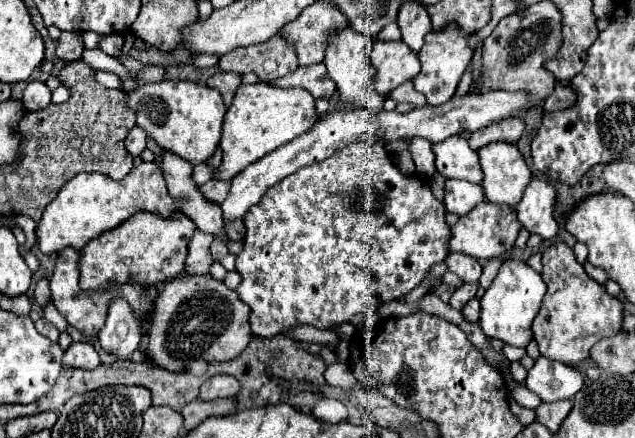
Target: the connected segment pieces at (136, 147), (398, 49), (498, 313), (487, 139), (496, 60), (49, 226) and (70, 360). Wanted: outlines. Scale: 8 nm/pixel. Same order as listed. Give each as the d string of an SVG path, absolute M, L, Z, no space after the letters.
M135 125L135 127L129 131L129 135L125 137L125 149L127 149L133 157L141 155L141 151L145 149L145 143L147 143L147 133L141 131L137 125Z
M373 41L371 61L375 65L373 89L387 97L397 85L411 81L421 71L417 53L409 51L403 41Z
M509 259L501 265L491 287L481 299L481 327L491 339L499 339L513 347L527 347L533 339L531 323L539 311L541 299L545 295L545 283L537 271L533 271L525 261Z
M507 117L503 121L495 121L483 129L477 129L471 133L469 145L473 151L495 143L495 141L507 141L507 143L517 143L519 137L523 135L525 123L519 117Z
M539 1L527 7L523 13L511 13L503 17L493 33L483 41L481 75L473 93L487 91L523 91L533 97L527 107L541 105L551 93L557 79L543 69L543 63L557 55L561 45L561 13L551 1Z
M141 163L119 181L103 177L101 173L79 173L67 181L49 207L45 207L43 217L37 223L39 249L45 255L57 255L65 247L81 249L85 243L97 239L105 231L119 227L137 211L151 211L165 219L181 211L181 201L169 197L161 169L155 163Z
M71 343L69 349L63 353L63 365L79 369L95 369L97 365L101 365L101 359L91 343Z

